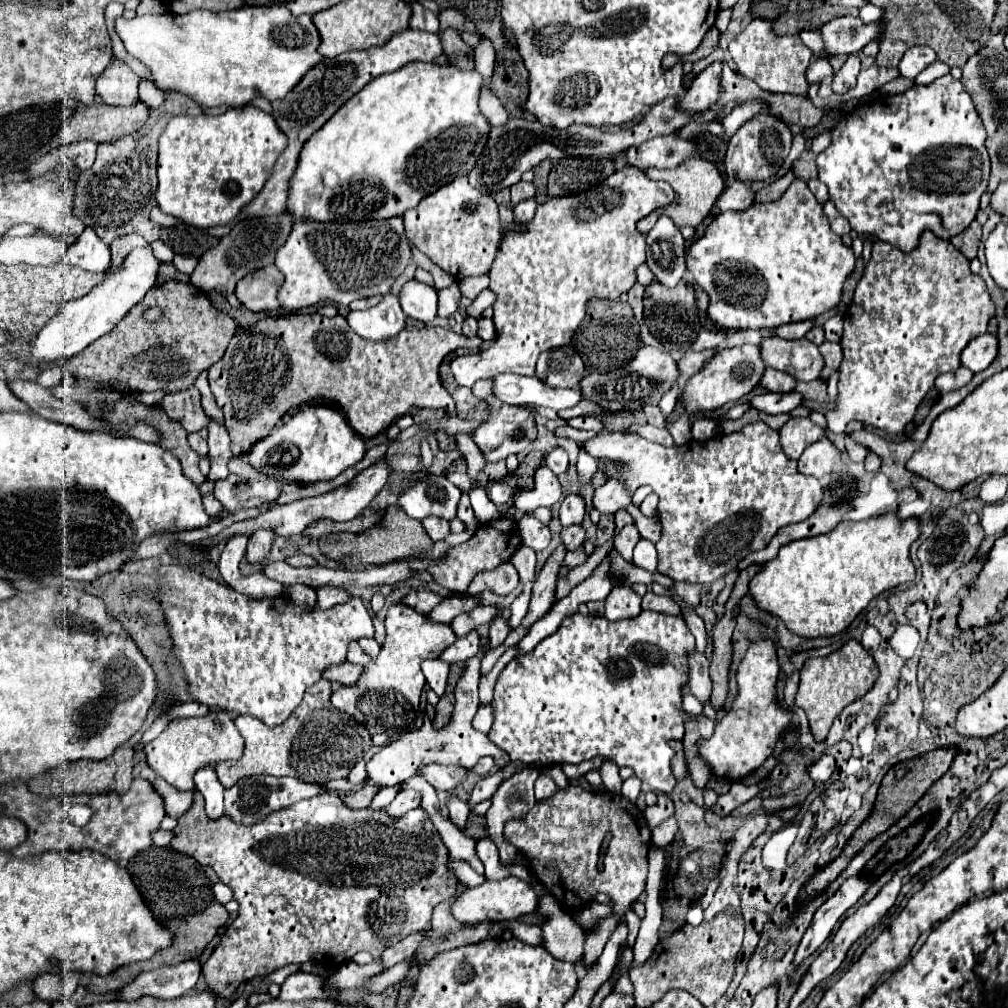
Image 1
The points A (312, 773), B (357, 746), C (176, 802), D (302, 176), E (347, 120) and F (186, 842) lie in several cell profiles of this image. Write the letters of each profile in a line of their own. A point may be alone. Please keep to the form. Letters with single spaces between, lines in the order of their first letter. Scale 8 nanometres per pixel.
A B
C
D E
F

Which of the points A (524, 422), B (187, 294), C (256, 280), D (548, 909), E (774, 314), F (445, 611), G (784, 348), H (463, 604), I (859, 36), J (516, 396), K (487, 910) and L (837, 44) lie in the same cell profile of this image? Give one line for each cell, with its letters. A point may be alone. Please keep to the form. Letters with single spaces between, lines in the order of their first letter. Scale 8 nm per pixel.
A
B
C
D
E
F H
G
I L
J
K

